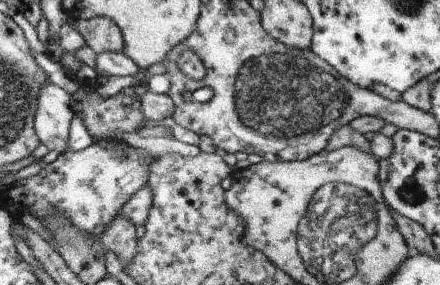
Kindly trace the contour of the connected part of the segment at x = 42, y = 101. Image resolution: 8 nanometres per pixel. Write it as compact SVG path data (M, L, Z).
M45 83L38 91L33 128L40 143L48 150L66 150L73 111L70 96L55 84Z

